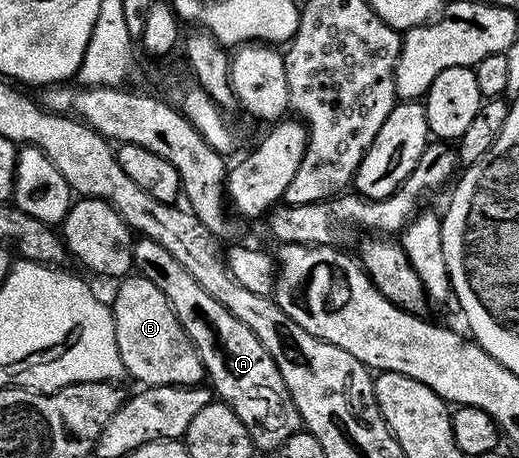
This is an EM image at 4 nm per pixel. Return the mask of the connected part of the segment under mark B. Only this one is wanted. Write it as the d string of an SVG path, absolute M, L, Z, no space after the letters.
M138 276L124 277L116 286L115 302L110 307L124 371L144 387L200 385L205 375L199 353L165 300L165 292L153 280Z

